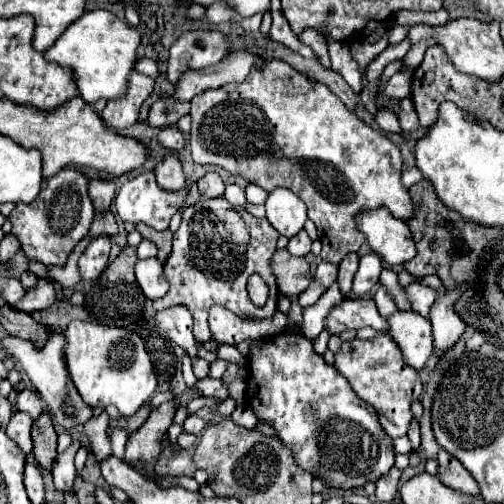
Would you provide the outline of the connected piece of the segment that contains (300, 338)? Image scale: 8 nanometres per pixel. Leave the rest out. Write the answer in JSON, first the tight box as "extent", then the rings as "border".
{"extent":[246,328,394,488],"border":[[[288,328],[272,338],[252,340],[248,368],[250,378],[246,388],[246,402],[254,410],[258,422],[272,426],[276,438],[292,452],[294,462],[314,478],[320,478],[326,488],[360,488],[368,482],[376,482],[394,466],[392,440],[384,434],[376,410],[362,402],[348,386],[348,380],[314,352],[312,340],[306,338],[300,328]]]}

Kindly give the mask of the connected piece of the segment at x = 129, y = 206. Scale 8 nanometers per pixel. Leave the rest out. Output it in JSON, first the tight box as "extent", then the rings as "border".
{"extent":[114,172,186,230],"border":[[[144,172],[128,180],[114,198],[114,208],[124,222],[144,222],[154,230],[166,230],[172,214],[182,206],[186,188],[168,194],[156,186],[154,172]]]}

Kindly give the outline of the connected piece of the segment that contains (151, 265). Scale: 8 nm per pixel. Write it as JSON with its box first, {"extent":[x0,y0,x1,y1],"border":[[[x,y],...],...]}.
{"extent":[136,258,168,300],"border":[[[146,258],[136,262],[136,280],[146,298],[158,300],[168,292],[168,282],[164,282],[162,262],[156,258]]]}

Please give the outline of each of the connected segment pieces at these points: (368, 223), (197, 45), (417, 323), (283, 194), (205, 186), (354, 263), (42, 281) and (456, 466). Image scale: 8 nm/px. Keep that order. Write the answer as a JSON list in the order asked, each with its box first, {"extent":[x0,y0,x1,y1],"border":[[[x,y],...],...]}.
[{"extent":[356,208,416,266],"border":[[[386,208],[362,210],[356,214],[356,226],[366,236],[372,252],[390,266],[404,264],[416,256],[408,224],[394,218]]]},{"extent":[168,30,228,84],"border":[[[196,30],[182,34],[170,48],[168,58],[168,82],[178,84],[178,80],[188,70],[204,70],[218,64],[228,54],[228,40],[212,30]]]},{"extent":[388,312,432,370],"border":[[[396,312],[388,318],[388,334],[400,346],[406,362],[422,370],[432,354],[432,326],[430,320],[422,318],[416,312]]]},{"extent":[266,188,306,236],"border":[[[276,188],[268,194],[266,200],[266,218],[282,234],[294,236],[304,228],[306,206],[304,202],[288,188]]]},{"extent":[198,172,224,198],"border":[[[208,172],[198,180],[198,192],[206,198],[218,198],[224,194],[224,182],[220,178],[220,174],[216,172]]]},{"extent":[336,254,358,296],"border":[[[356,254],[344,256],[344,260],[338,266],[338,280],[336,280],[338,286],[340,286],[342,296],[348,296],[350,294],[350,288],[352,288],[352,280],[354,280],[356,270],[358,270],[358,256]]]},{"extent":[12,278,58,312],"border":[[[38,278],[36,286],[32,290],[26,290],[24,300],[20,300],[18,304],[12,304],[12,306],[18,310],[24,310],[24,312],[36,312],[36,310],[50,308],[56,300],[58,300],[58,296],[56,296],[54,282],[50,282],[46,278]]]},{"extent":[438,448,480,496],"border":[[[442,448],[438,452],[438,480],[456,492],[470,494],[470,496],[480,494],[478,484],[472,478],[472,474],[452,454],[448,454]]]}]

